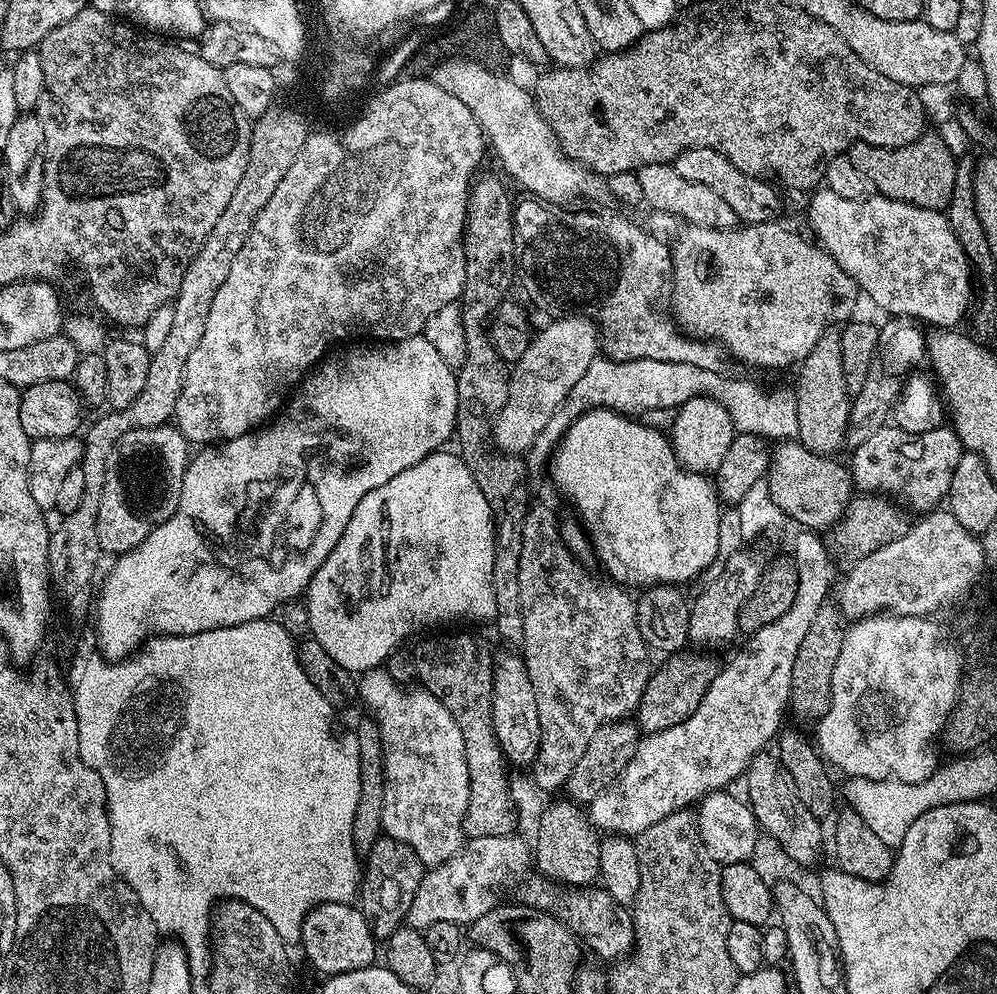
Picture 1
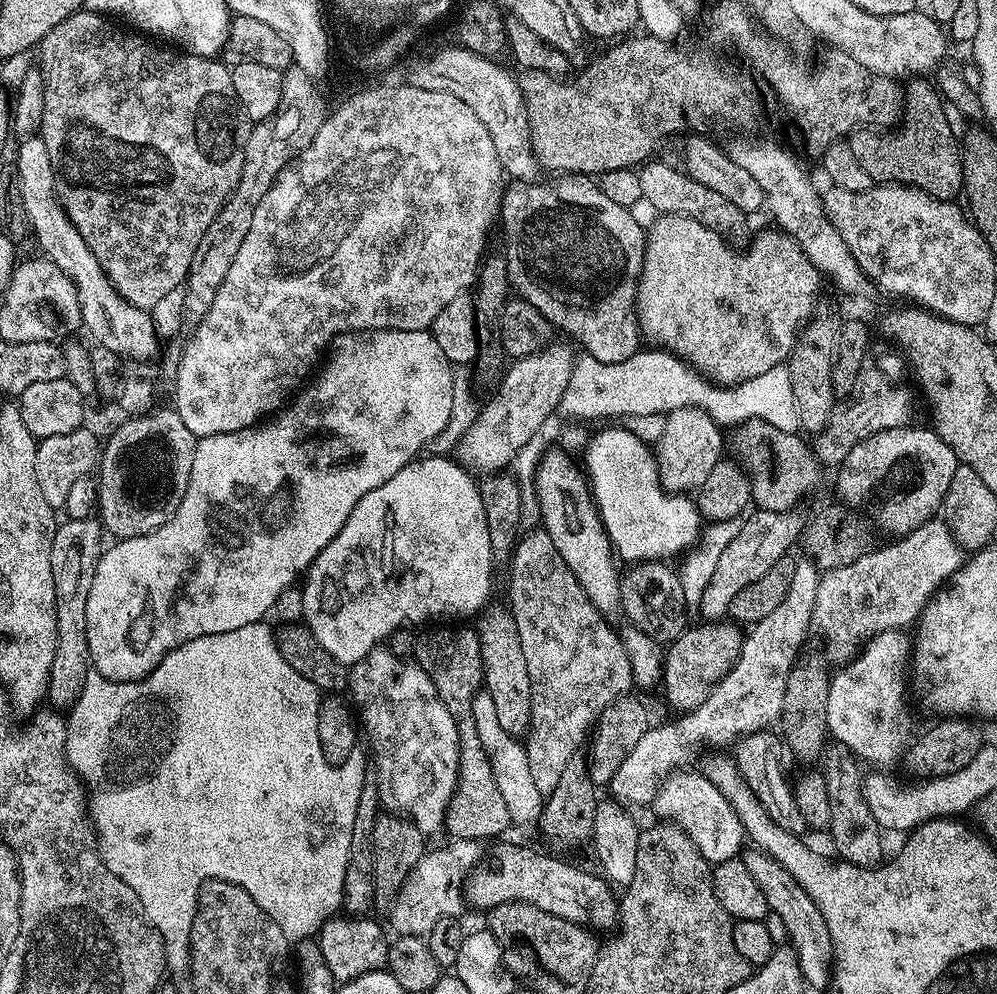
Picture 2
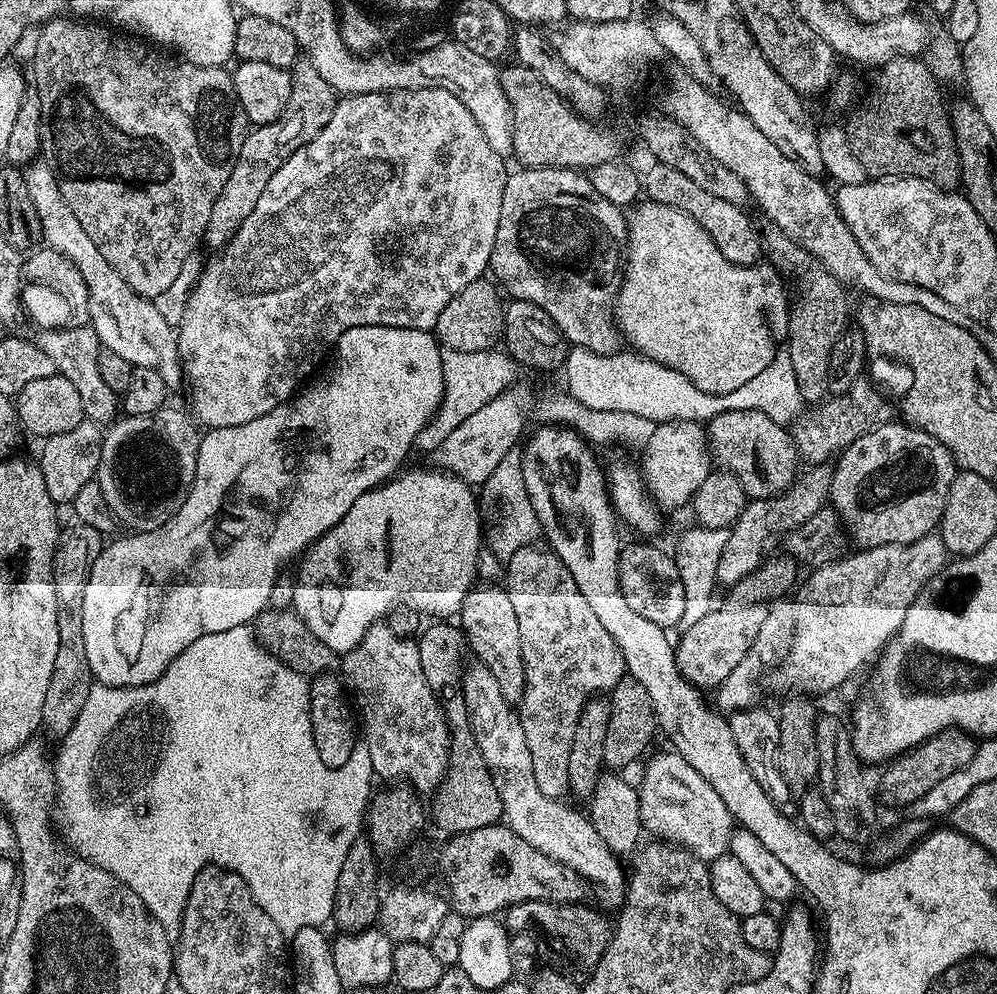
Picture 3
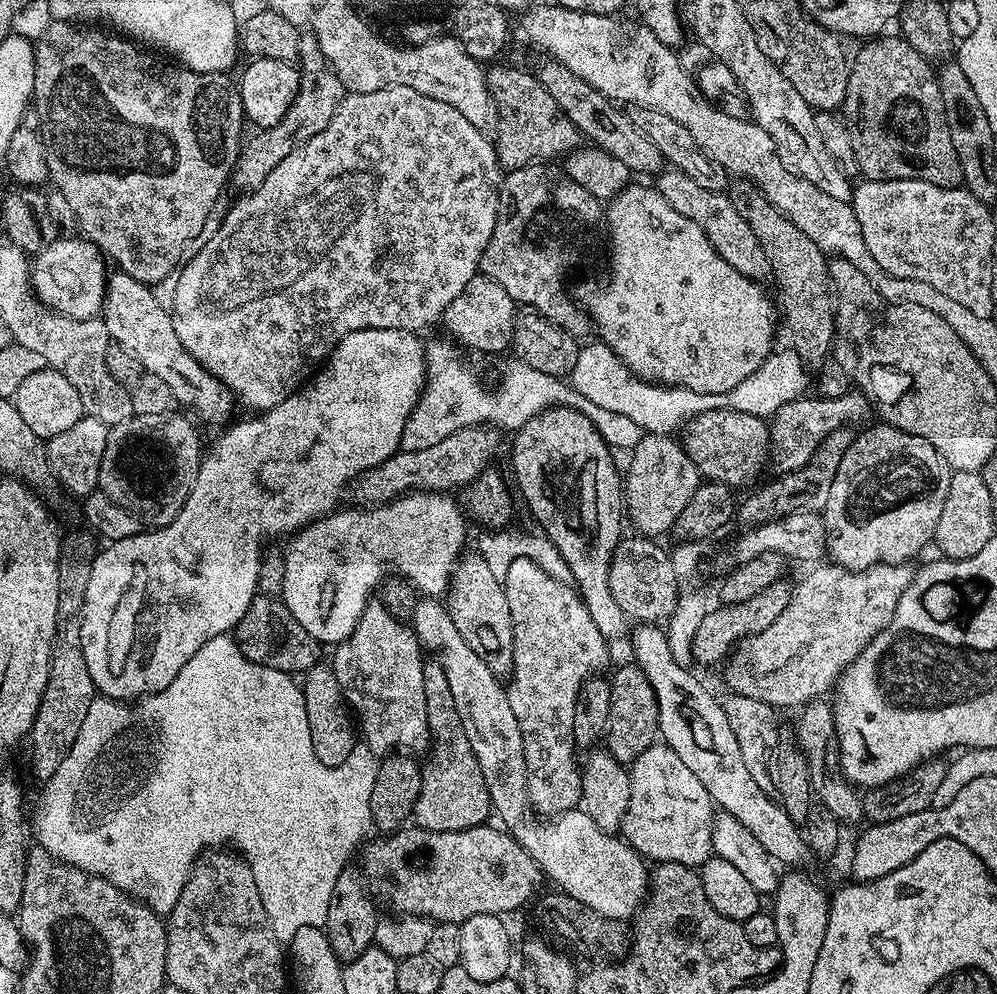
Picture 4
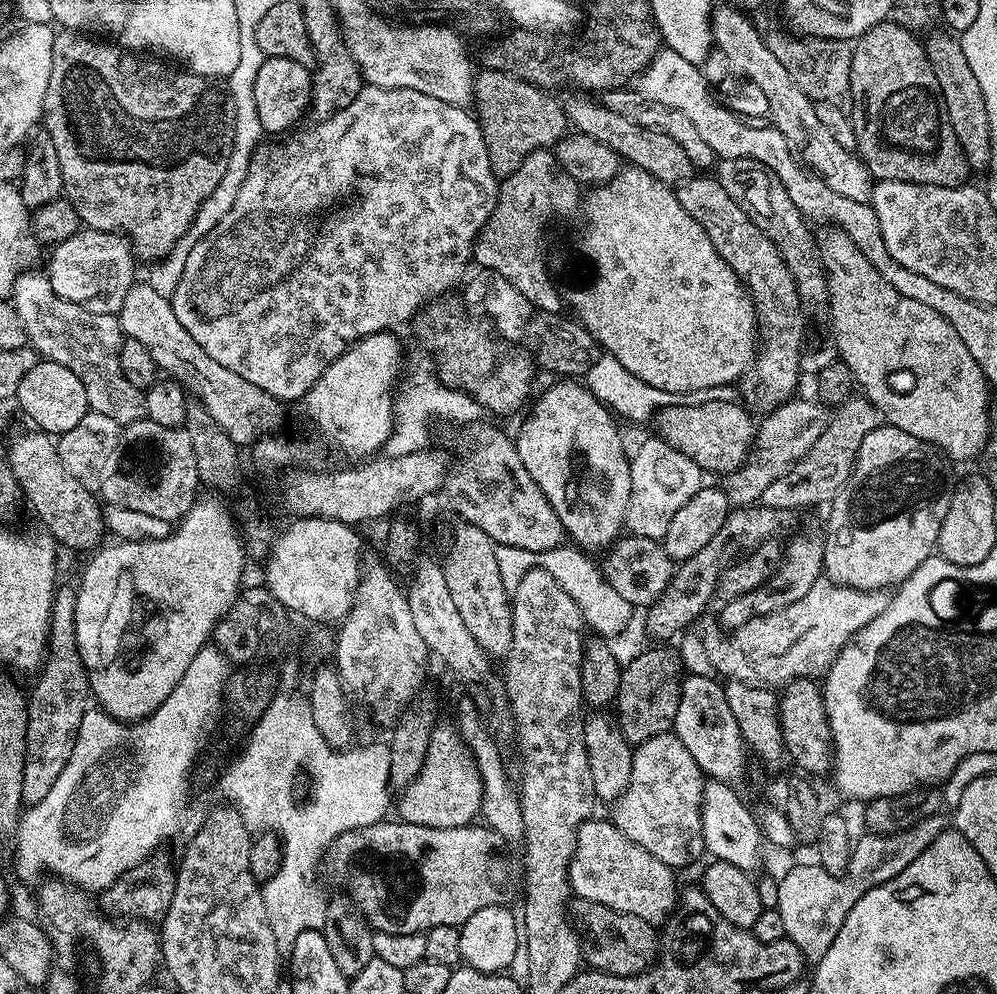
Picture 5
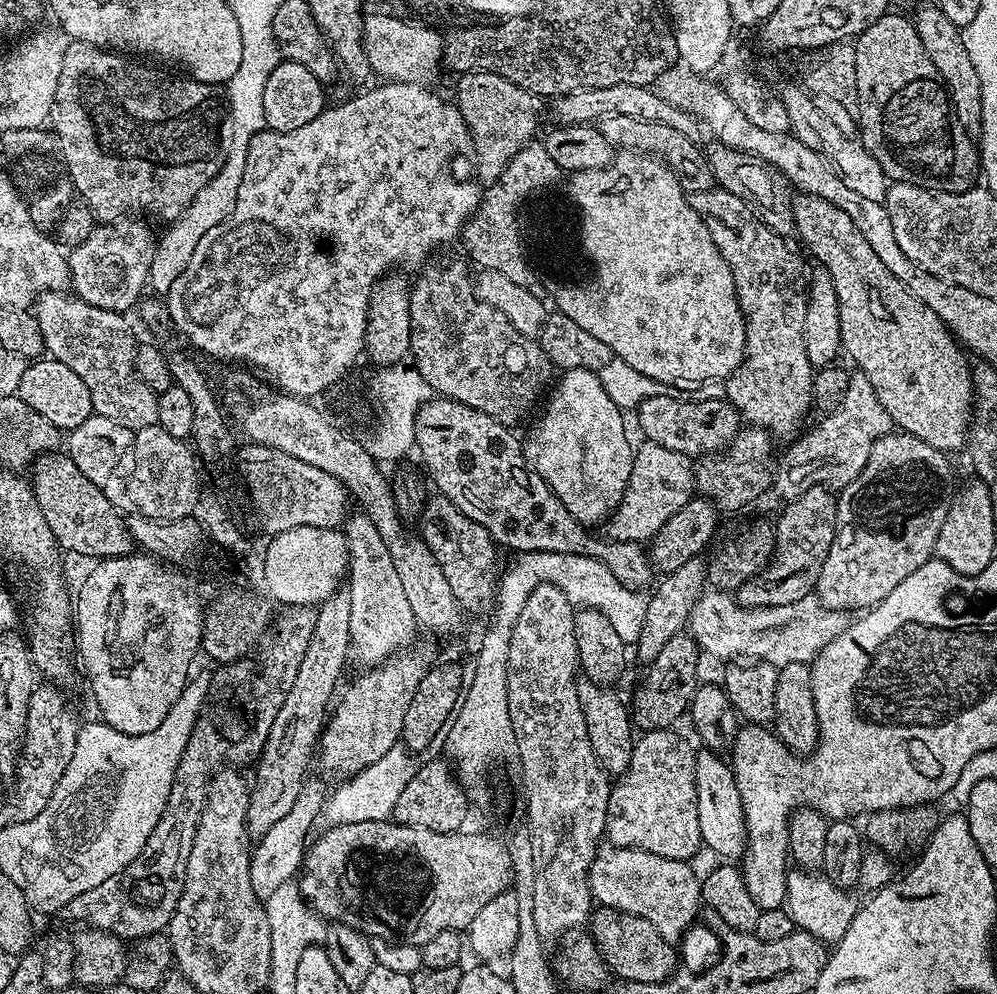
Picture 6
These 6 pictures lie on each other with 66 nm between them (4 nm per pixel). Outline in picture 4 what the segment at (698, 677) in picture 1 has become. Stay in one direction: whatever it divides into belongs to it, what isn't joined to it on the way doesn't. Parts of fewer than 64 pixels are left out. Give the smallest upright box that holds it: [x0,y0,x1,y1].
[691,579,793,665]

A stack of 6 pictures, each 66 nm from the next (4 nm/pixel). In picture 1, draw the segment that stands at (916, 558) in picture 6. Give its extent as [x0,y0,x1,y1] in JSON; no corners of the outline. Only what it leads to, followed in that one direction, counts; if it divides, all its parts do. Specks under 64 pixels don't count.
[850,426,961,514]

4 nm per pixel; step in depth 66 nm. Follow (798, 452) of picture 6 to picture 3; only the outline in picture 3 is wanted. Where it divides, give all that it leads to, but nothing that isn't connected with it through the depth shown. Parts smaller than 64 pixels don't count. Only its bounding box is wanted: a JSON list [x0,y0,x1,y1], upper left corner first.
[716,466,832,586]

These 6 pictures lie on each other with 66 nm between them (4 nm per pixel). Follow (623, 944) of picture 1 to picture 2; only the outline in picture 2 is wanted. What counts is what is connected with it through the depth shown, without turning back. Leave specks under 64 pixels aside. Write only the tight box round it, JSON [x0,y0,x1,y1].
[466,848,620,933]

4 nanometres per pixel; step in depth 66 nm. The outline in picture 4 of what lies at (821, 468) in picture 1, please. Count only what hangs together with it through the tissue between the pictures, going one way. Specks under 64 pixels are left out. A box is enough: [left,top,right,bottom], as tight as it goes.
[682,406,770,486]

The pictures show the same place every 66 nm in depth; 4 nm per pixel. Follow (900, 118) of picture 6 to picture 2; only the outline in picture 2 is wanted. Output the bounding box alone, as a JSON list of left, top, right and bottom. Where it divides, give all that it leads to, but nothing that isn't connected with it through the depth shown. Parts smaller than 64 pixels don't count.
[850,78,964,201]

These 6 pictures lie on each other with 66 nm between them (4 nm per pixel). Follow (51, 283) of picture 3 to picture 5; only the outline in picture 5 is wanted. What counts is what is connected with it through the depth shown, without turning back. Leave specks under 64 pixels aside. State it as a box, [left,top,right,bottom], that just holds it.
[46,227,138,313]

